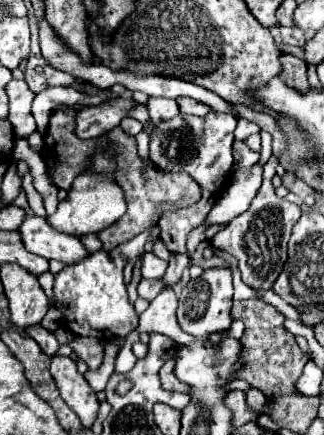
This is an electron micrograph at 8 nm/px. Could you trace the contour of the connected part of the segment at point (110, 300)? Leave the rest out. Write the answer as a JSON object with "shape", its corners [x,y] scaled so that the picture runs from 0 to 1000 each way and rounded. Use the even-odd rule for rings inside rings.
{"shape":[[[478,517],[407,552],[370,561],[346,579],[284,579],[259,602],[228,602],[222,611],[198,611],[191,625],[167,634],[167,708],[191,717],[198,745],[241,772],[290,772],[290,777],[358,777],[389,772],[426,745],[426,726],[414,708],[395,699],[389,657],[377,644],[377,621],[395,602],[417,600],[444,584],[444,563],[463,545],[491,545],[494,524]]]}

